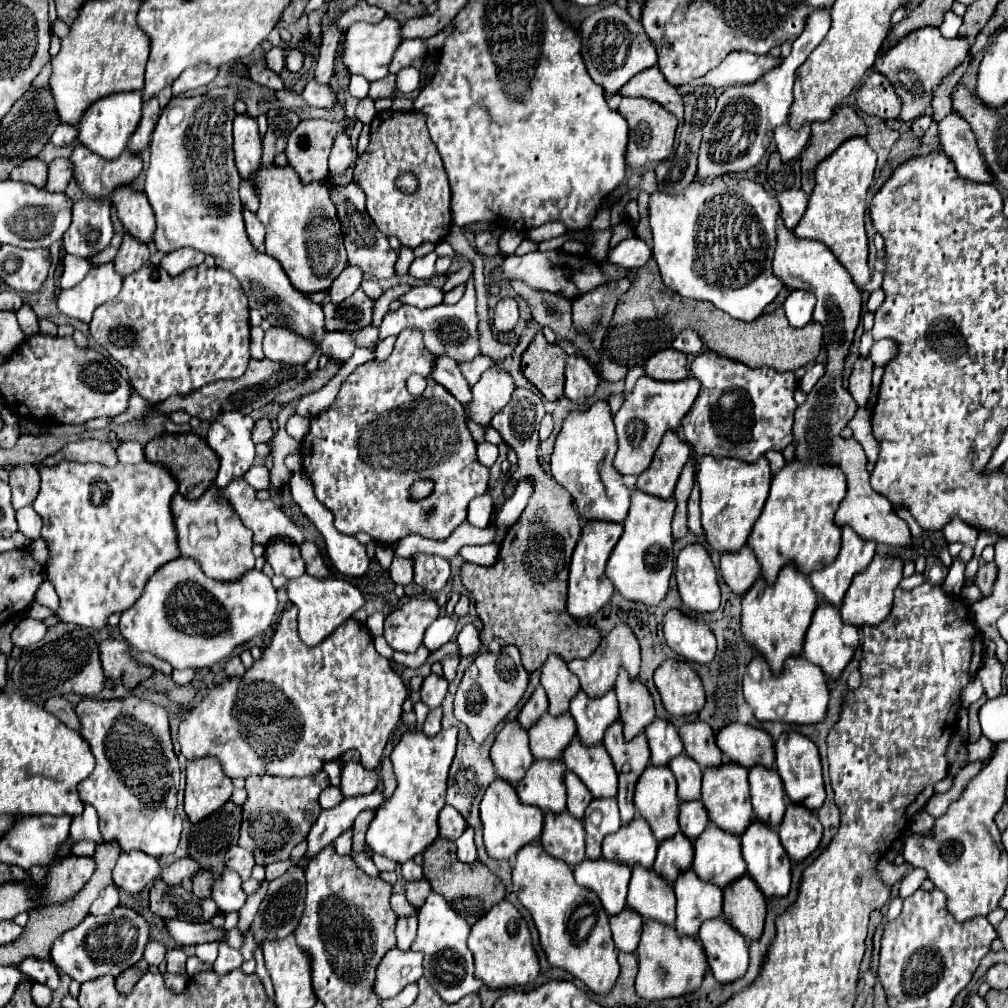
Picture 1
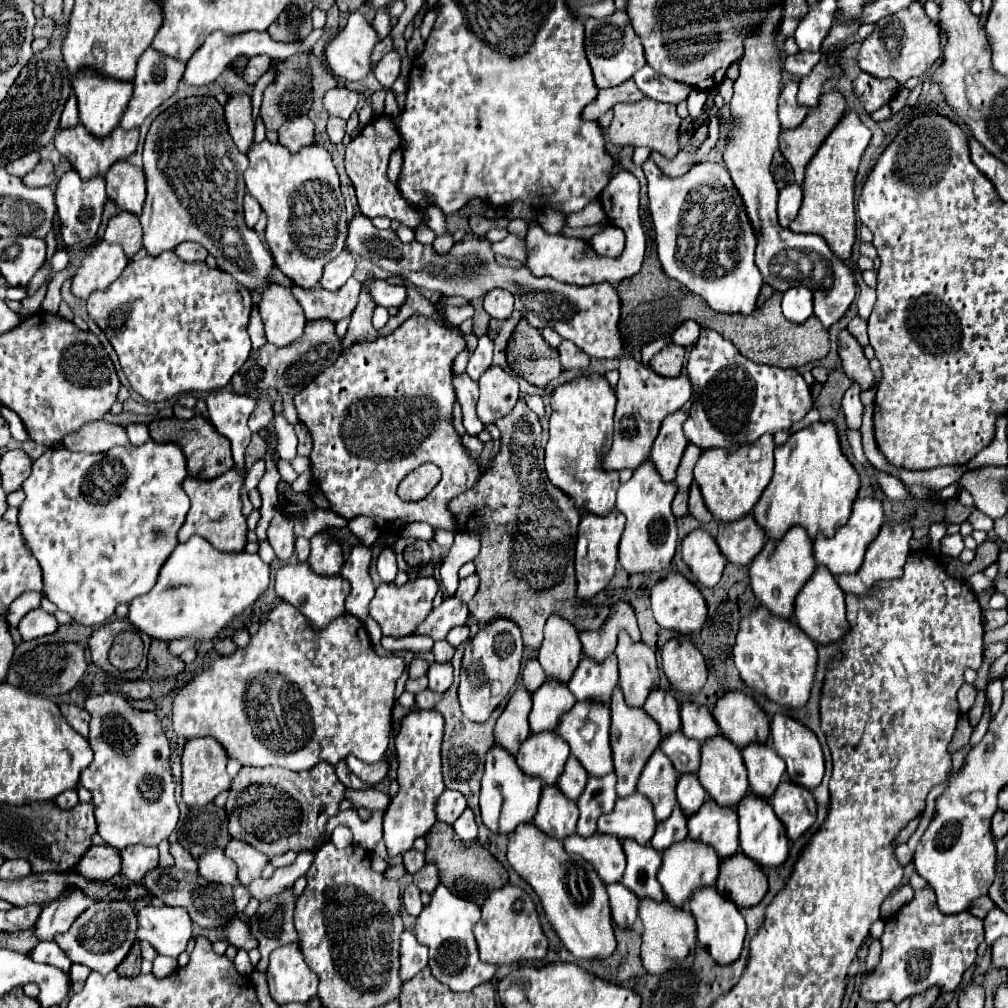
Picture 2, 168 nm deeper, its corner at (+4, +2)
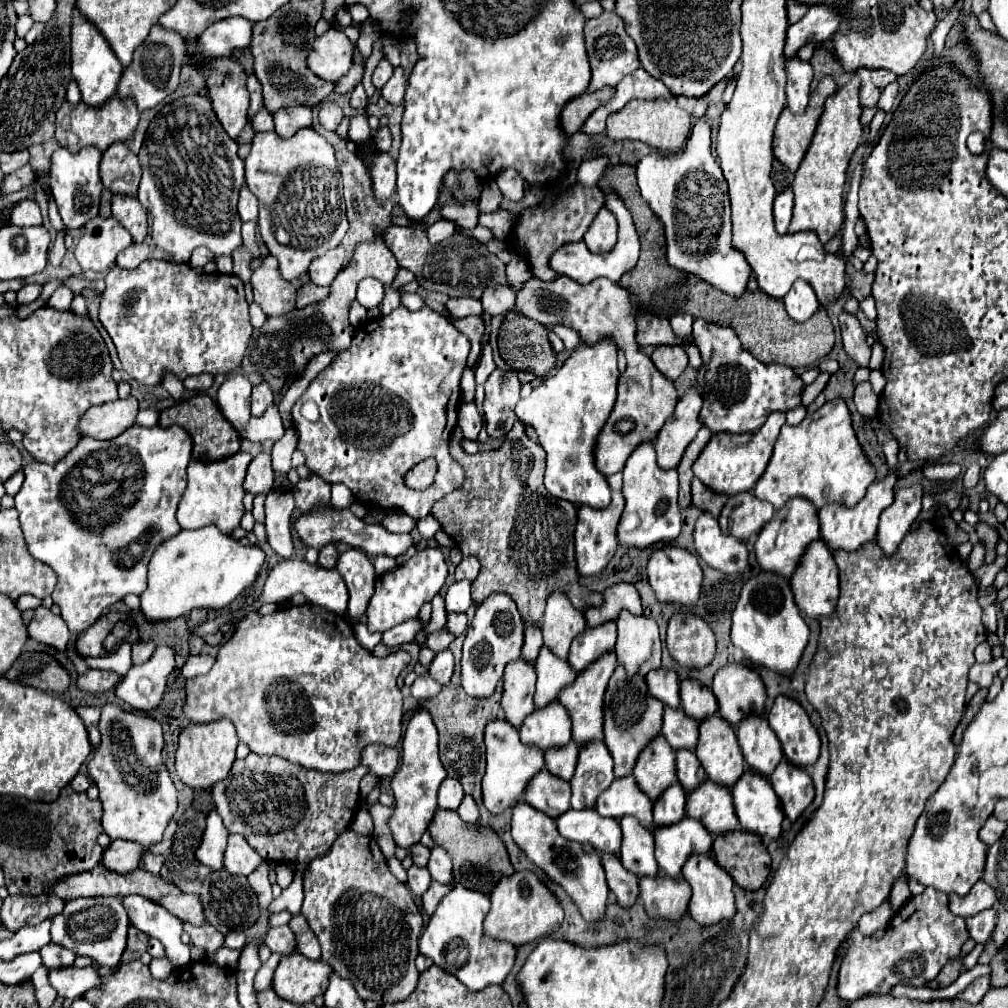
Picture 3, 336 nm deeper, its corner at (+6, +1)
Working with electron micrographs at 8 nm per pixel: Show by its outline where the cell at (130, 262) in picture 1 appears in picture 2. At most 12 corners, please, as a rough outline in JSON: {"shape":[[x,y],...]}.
{"shape":[[135,214],[109,220],[105,240],[121,244],[127,258],[141,250],[141,224]]}

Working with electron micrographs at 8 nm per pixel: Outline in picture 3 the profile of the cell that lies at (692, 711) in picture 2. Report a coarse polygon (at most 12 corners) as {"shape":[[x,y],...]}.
{"shape":[[681,683],[681,709],[695,721],[717,713],[715,695]]}

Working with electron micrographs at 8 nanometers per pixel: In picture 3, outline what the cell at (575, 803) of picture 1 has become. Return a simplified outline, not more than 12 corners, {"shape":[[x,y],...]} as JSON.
{"shape":[[565,747],[545,753],[545,767],[551,775],[571,781],[579,747]]}

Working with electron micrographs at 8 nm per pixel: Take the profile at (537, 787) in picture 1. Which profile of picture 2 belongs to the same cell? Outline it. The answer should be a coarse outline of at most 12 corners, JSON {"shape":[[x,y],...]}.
{"shape":[[555,730],[531,734],[517,764],[555,784],[569,744]]}

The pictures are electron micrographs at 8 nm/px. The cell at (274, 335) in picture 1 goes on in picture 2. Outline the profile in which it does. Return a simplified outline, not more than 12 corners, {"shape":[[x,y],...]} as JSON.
{"shape":[[271,282],[259,302],[267,340],[287,346],[305,328],[289,286]]}

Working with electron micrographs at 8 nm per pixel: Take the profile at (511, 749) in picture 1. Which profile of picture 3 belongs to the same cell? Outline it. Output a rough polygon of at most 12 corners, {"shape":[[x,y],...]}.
{"shape":[[523,659],[505,669],[503,717],[519,729],[535,711],[535,667]]}

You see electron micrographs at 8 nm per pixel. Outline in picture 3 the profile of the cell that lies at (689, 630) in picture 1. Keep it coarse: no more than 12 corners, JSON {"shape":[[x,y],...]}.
{"shape":[[685,549],[655,551],[649,585],[663,605],[693,607],[703,571]]}

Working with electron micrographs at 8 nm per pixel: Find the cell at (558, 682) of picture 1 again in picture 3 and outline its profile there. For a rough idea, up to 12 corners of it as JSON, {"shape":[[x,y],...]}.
{"shape":[[563,593],[547,599],[543,645],[567,659],[585,619]]}

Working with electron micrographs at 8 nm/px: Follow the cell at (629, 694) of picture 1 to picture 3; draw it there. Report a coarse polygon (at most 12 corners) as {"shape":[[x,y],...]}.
{"shape":[[623,611],[617,621],[617,663],[627,677],[661,667],[657,623]]}

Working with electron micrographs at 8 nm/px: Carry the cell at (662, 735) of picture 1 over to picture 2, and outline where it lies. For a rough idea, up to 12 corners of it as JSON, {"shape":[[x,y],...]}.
{"shape":[[659,686],[643,708],[661,734],[679,730],[679,704]]}

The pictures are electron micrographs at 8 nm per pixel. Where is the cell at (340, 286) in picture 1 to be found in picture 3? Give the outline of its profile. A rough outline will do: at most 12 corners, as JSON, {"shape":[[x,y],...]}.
{"shape":[[327,251],[309,267],[309,277],[321,287],[343,269],[345,251]]}

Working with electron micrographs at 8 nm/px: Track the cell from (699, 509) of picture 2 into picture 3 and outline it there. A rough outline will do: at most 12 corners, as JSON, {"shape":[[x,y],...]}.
{"shape":[[697,477],[691,483],[691,503],[719,517],[725,495],[713,493]]}

